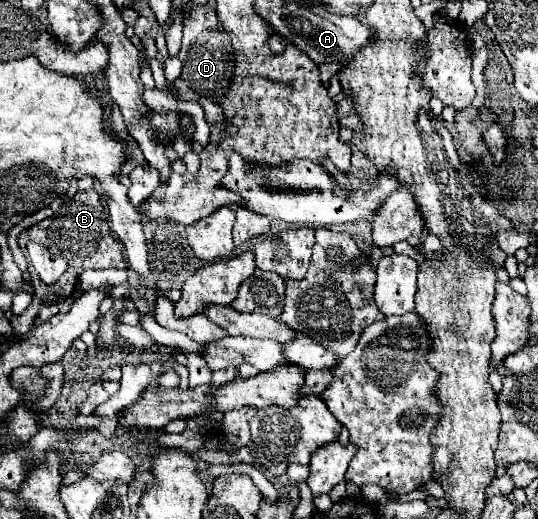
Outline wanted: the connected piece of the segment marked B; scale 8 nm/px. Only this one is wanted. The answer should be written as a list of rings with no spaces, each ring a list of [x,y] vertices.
[[[89,189],[89,191],[79,191],[73,199],[69,199],[67,203],[63,203],[63,205],[59,207],[59,213],[57,213],[57,215],[45,219],[45,221],[39,221],[39,223],[35,223],[33,227],[25,229],[25,231],[19,235],[19,247],[21,247],[21,251],[25,251],[27,241],[37,241],[37,243],[41,243],[43,247],[47,247],[49,251],[59,253],[59,255],[65,257],[67,269],[65,273],[61,275],[57,285],[66,286],[67,290],[70,286],[74,284],[77,285],[79,276],[85,269],[125,269],[125,267],[127,267],[125,257],[123,257],[123,253],[121,253],[121,243],[111,237],[109,223],[107,223],[107,209],[105,209],[103,203],[101,203],[101,195],[99,195],[97,191],[93,191],[93,189]]]

